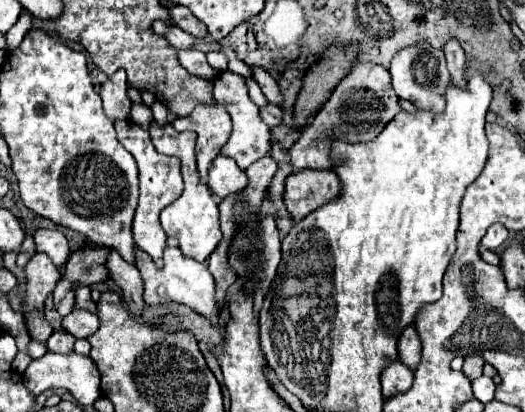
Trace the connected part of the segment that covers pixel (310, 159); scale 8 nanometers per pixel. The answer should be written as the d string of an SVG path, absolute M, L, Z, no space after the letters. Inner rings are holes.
M359 62L355 68L335 86L329 100L315 114L313 124L309 122L303 128L301 138L289 148L289 156L295 170L311 168L311 170L333 170L335 162L331 162L331 142L335 138L345 142L371 142L395 114L401 112L399 96L391 86L389 72L373 62Z

